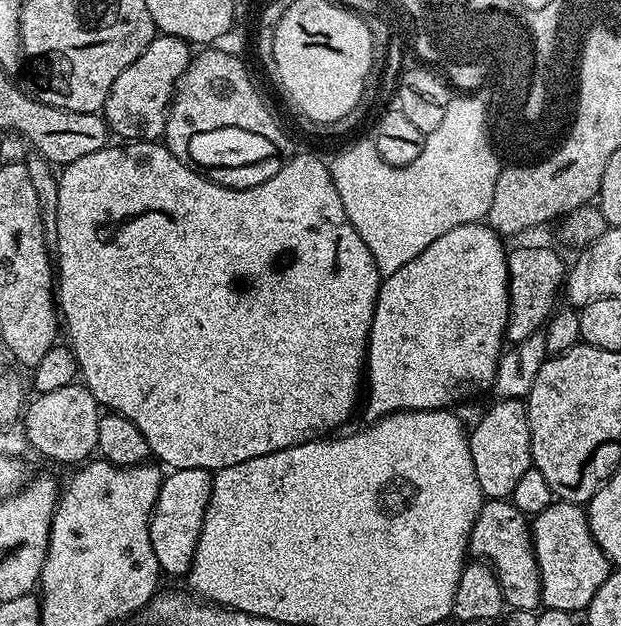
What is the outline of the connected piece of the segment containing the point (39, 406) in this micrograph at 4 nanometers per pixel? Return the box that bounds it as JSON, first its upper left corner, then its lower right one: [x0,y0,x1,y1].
[21,383,101,462]

